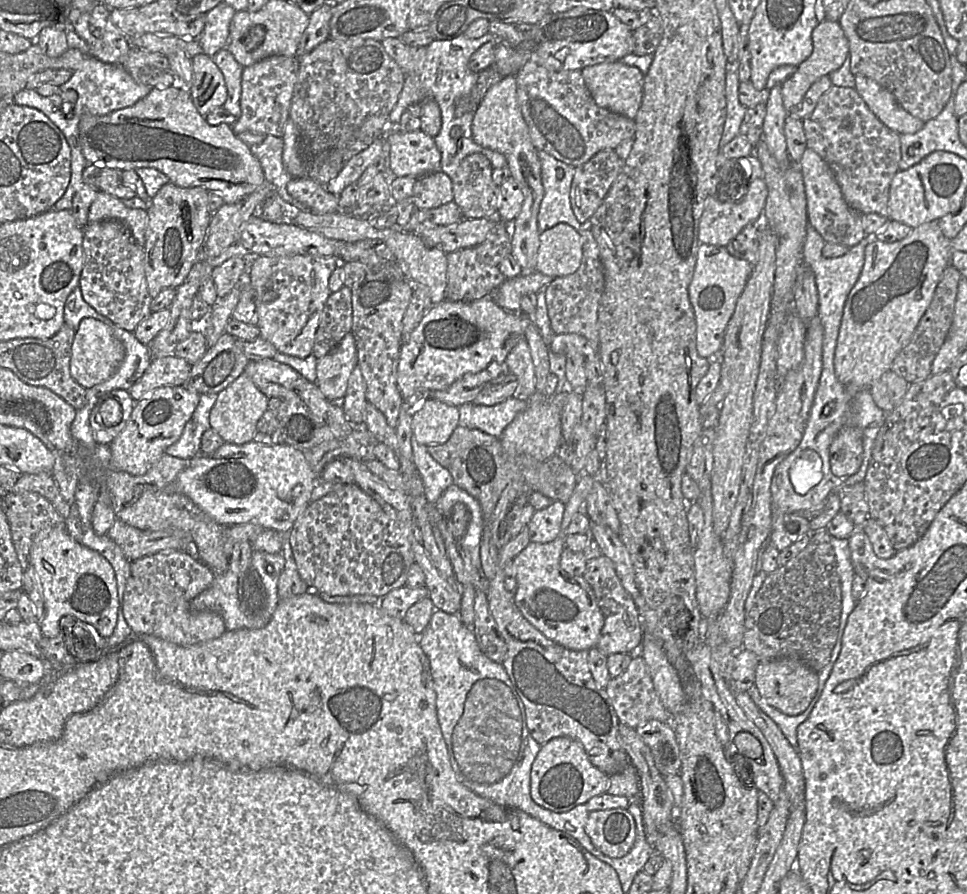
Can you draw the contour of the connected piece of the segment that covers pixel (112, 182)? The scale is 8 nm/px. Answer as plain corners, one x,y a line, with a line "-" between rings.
86,163
82,173
82,183
118,199
130,199
136,196
134,188
123,182
121,170
106,166

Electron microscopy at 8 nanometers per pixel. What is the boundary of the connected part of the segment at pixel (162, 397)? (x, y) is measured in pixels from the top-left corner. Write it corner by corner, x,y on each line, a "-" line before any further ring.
162,386
134,404
121,433
109,444
112,468
139,476
146,473
181,436
200,400
200,394
184,386

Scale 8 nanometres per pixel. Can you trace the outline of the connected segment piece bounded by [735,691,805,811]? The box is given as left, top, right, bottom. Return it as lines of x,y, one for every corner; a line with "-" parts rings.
748,691
736,695
738,705
745,715
754,722
769,743
783,776
783,792
789,798
791,811
799,801
804,800
805,783
800,756
779,726
753,701

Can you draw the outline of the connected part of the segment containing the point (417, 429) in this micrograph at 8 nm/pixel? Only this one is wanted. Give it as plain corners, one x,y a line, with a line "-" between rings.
434,398
412,411
413,437
419,444
443,444
459,426
459,408

